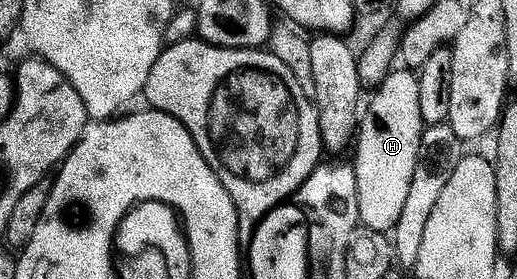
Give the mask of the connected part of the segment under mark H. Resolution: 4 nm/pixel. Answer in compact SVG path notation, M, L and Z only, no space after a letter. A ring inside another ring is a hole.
M394 69L389 77L376 87L374 94L377 95L374 96L369 111L366 114L364 111L359 122L359 133L355 138L357 162L352 163L352 168L357 177L357 203L361 213L360 225L367 230L389 234L396 230L399 216L403 216L403 208L406 207L407 196L410 195L412 177L415 176L417 157L420 154L423 121L420 114L418 75L412 69Z

